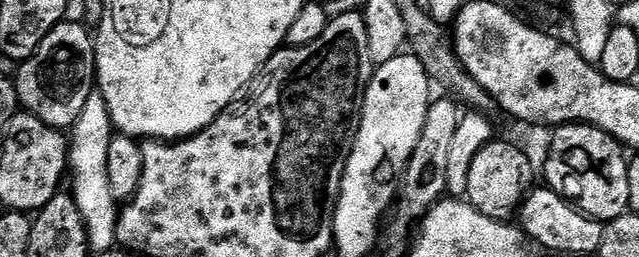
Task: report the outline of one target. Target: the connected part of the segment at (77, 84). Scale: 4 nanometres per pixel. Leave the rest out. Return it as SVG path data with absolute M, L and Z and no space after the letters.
M63 19L38 45L38 50L27 61L17 66L16 84L18 87L18 103L25 112L31 113L46 125L59 131L69 130L76 123L80 111L84 111L84 103L88 95L96 89L96 70L94 68L94 42L91 30L81 21Z

